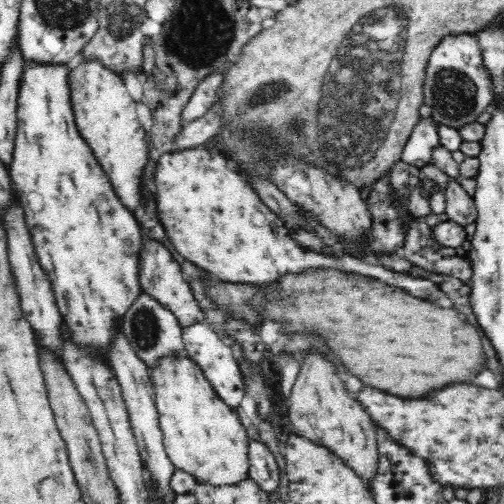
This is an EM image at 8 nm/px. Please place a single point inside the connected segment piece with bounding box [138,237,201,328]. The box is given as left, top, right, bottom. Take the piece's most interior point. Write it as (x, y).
(160, 276)

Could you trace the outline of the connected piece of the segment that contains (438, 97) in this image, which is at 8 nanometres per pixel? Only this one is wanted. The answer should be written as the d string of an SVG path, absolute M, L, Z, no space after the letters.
M472 33L442 38L432 50L425 72L422 87L425 104L432 109L431 118L436 123L460 130L466 124L476 123L480 114L488 111L494 101L491 75L484 67L479 42Z

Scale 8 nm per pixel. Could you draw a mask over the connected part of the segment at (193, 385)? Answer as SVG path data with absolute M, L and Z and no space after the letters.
M186 354L164 356L158 366L150 369L150 381L156 395L156 409L160 413L160 429L164 433L164 448L175 468L191 474L200 484L222 486L238 484L249 477L248 436L236 410L231 409L205 379L200 367Z

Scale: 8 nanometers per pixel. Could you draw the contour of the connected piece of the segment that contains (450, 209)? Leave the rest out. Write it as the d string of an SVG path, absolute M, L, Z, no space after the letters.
M450 178L444 191L446 197L445 213L448 215L449 221L465 227L477 220L474 199L461 185L459 178Z

